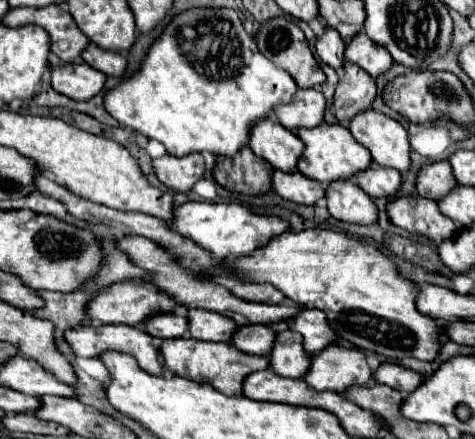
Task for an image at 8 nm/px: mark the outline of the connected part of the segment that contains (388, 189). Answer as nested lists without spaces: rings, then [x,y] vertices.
[[[371,165],[369,171],[361,171],[355,175],[357,185],[373,199],[377,197],[397,197],[403,187],[403,177],[395,169]]]

